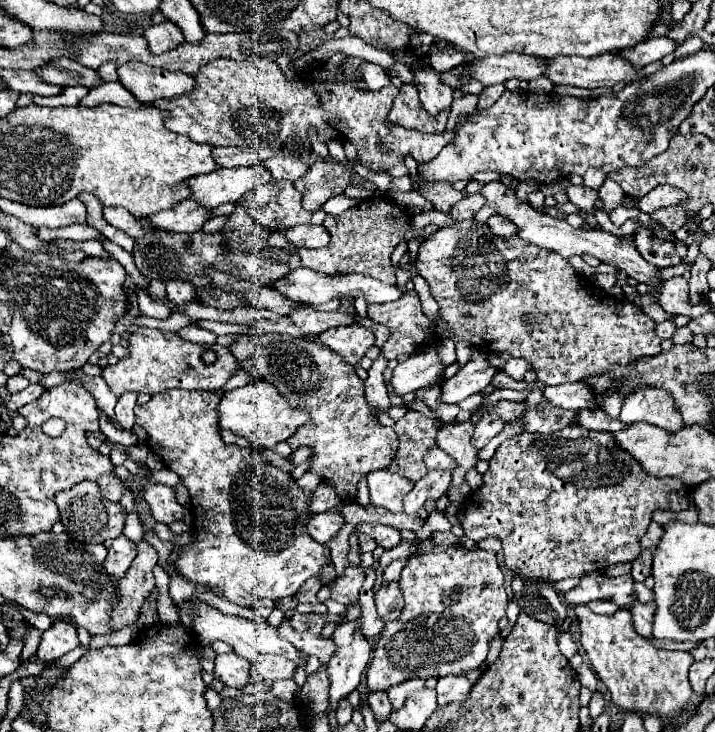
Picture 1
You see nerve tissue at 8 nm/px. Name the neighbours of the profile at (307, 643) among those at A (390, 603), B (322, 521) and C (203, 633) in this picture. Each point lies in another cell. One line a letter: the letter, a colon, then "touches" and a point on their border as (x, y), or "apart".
A: apart
B: apart
C: touches (288, 641)

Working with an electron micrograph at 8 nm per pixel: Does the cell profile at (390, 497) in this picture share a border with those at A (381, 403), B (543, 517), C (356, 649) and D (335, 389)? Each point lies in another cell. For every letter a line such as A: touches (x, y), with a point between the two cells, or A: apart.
A: apart
B: apart
C: apart
D: touches (375, 470)

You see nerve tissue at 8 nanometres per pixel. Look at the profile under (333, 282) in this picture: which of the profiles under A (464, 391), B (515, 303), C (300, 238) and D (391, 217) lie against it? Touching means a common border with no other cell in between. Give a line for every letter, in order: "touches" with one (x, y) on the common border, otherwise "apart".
A: apart
B: touches (386, 301)
C: apart
D: touches (348, 273)

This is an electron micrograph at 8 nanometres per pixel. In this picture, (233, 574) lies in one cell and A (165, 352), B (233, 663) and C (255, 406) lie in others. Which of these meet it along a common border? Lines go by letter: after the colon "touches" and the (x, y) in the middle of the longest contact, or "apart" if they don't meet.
A: touches (185, 389)
B: apart
C: touches (217, 412)

